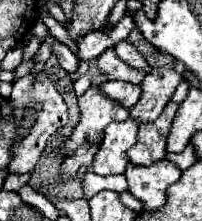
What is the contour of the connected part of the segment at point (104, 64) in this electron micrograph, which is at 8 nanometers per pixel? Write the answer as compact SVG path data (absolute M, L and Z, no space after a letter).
M108 48L106 52L102 52L98 58L96 58L96 64L98 64L98 70L100 74L106 78L106 80L124 80L124 82L134 82L138 84L146 74L140 72L140 70L134 70L130 68L128 64L124 64L116 52L112 48Z

